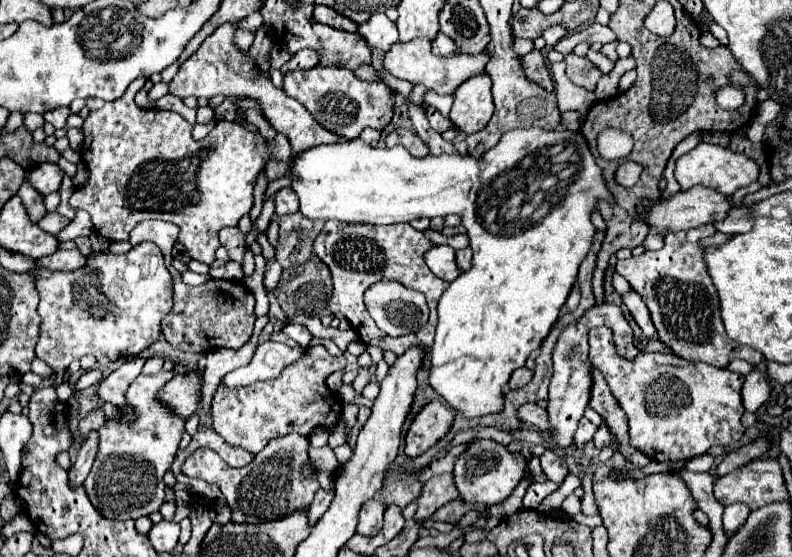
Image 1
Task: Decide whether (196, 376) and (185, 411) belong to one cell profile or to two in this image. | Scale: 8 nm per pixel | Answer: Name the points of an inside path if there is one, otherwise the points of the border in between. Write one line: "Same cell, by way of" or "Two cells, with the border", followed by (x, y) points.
Same cell, by way of (184, 394)

